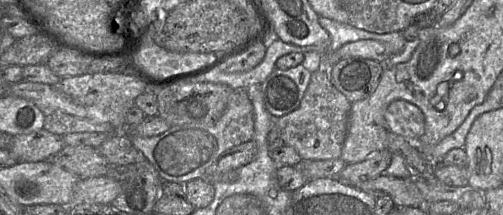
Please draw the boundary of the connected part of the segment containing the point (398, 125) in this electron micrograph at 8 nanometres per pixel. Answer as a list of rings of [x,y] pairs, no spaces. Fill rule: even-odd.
[[[395,100],[385,112],[389,130],[411,142],[417,142],[424,133],[425,119],[422,111],[405,100]]]

